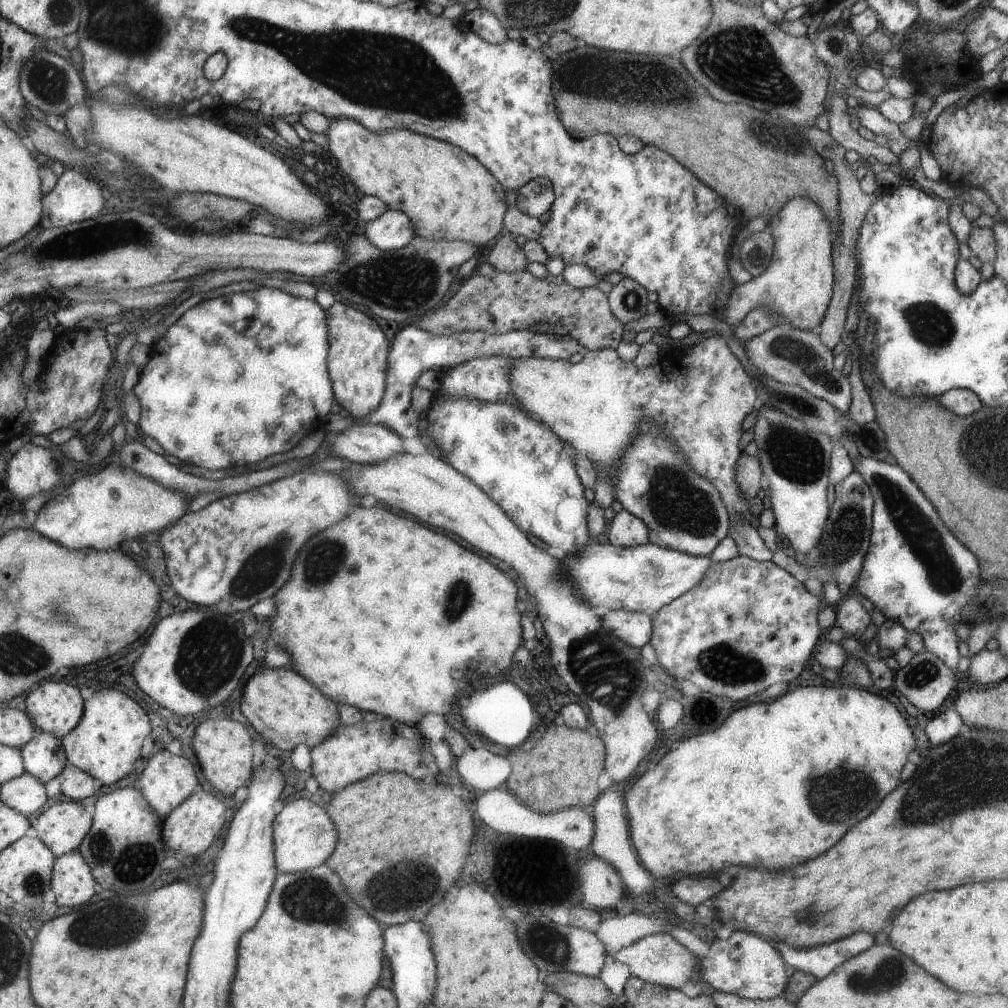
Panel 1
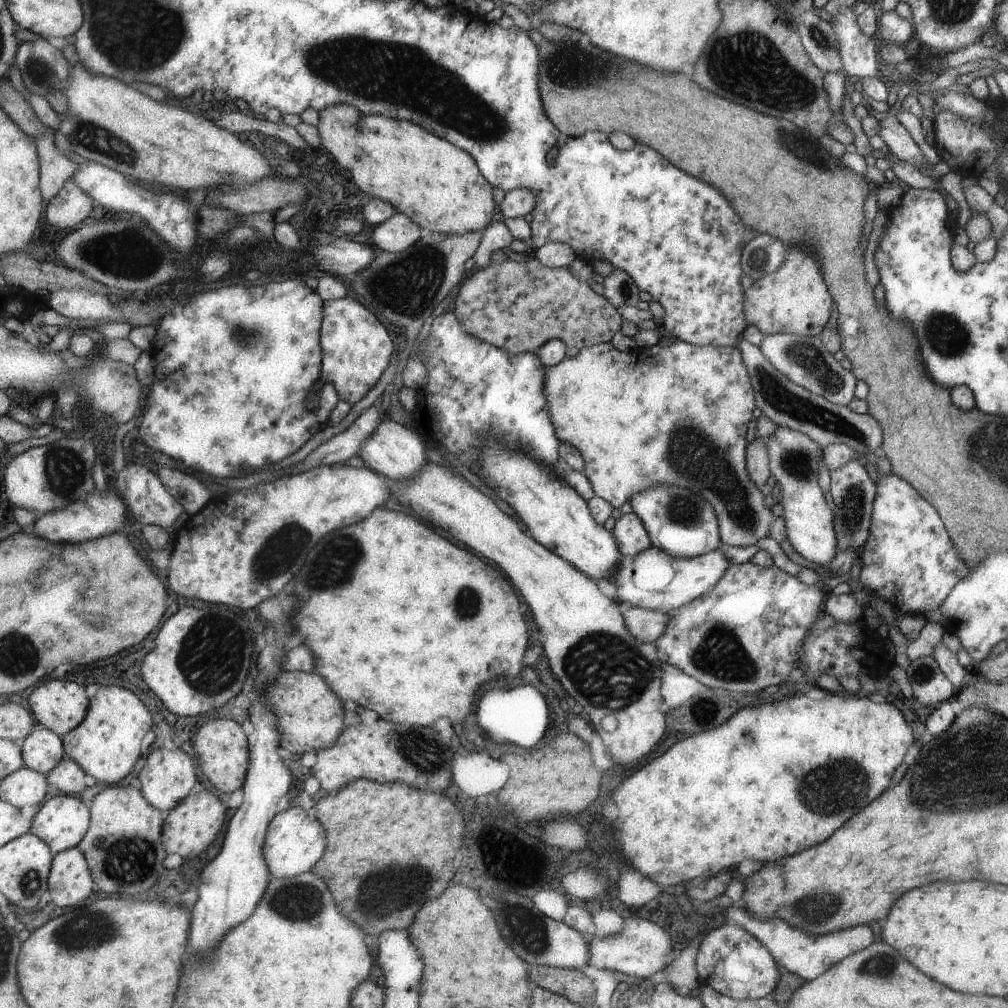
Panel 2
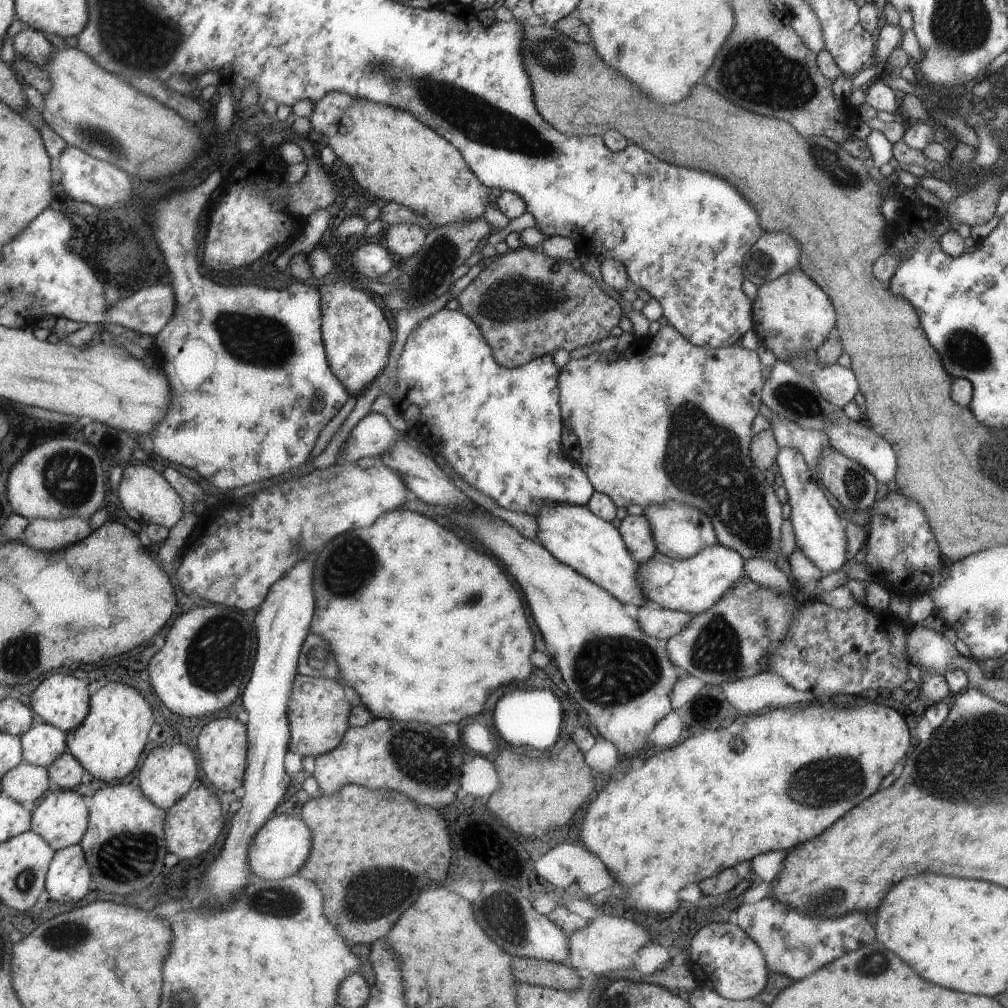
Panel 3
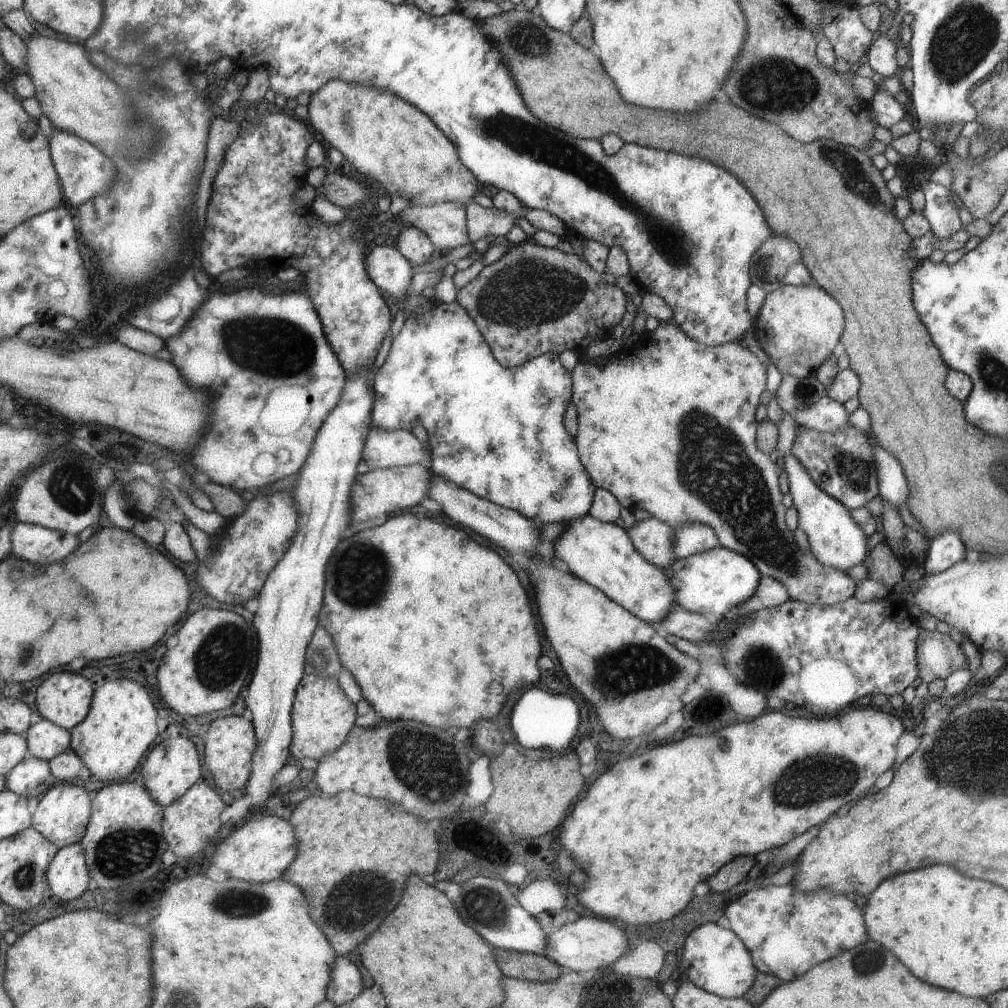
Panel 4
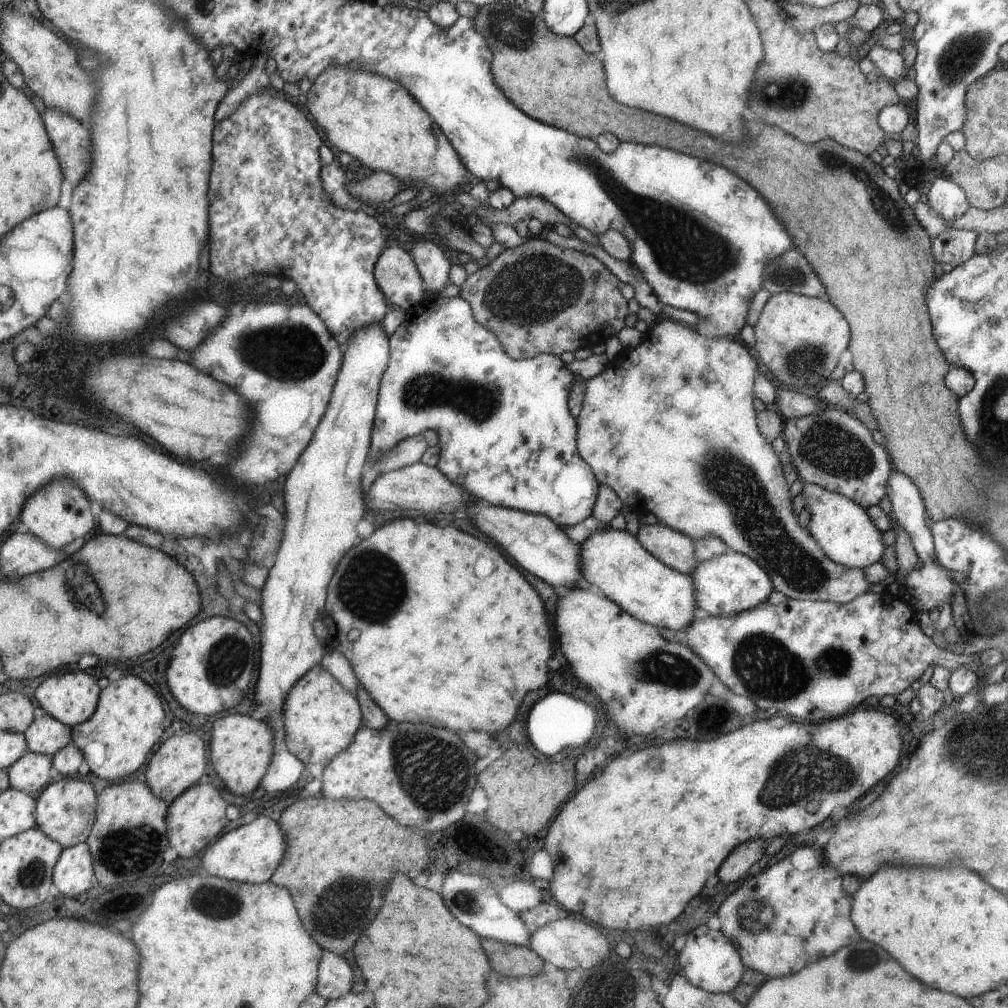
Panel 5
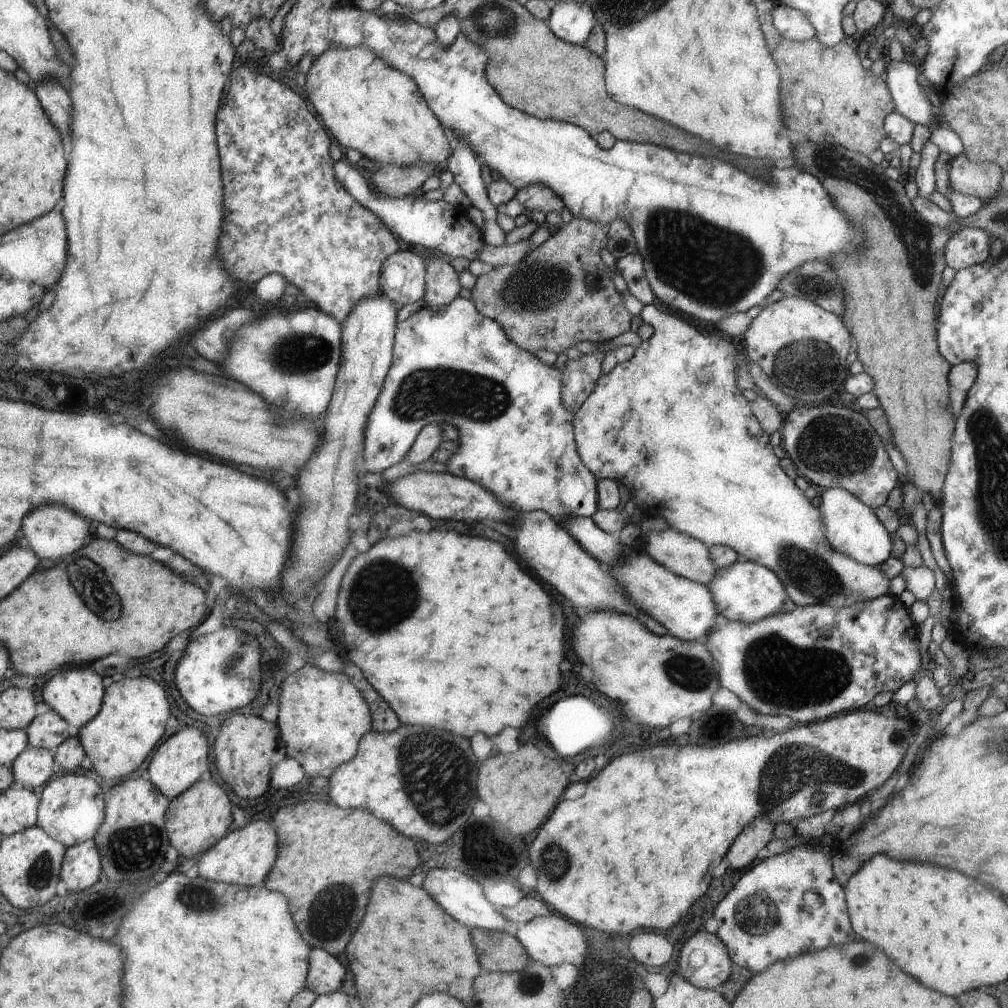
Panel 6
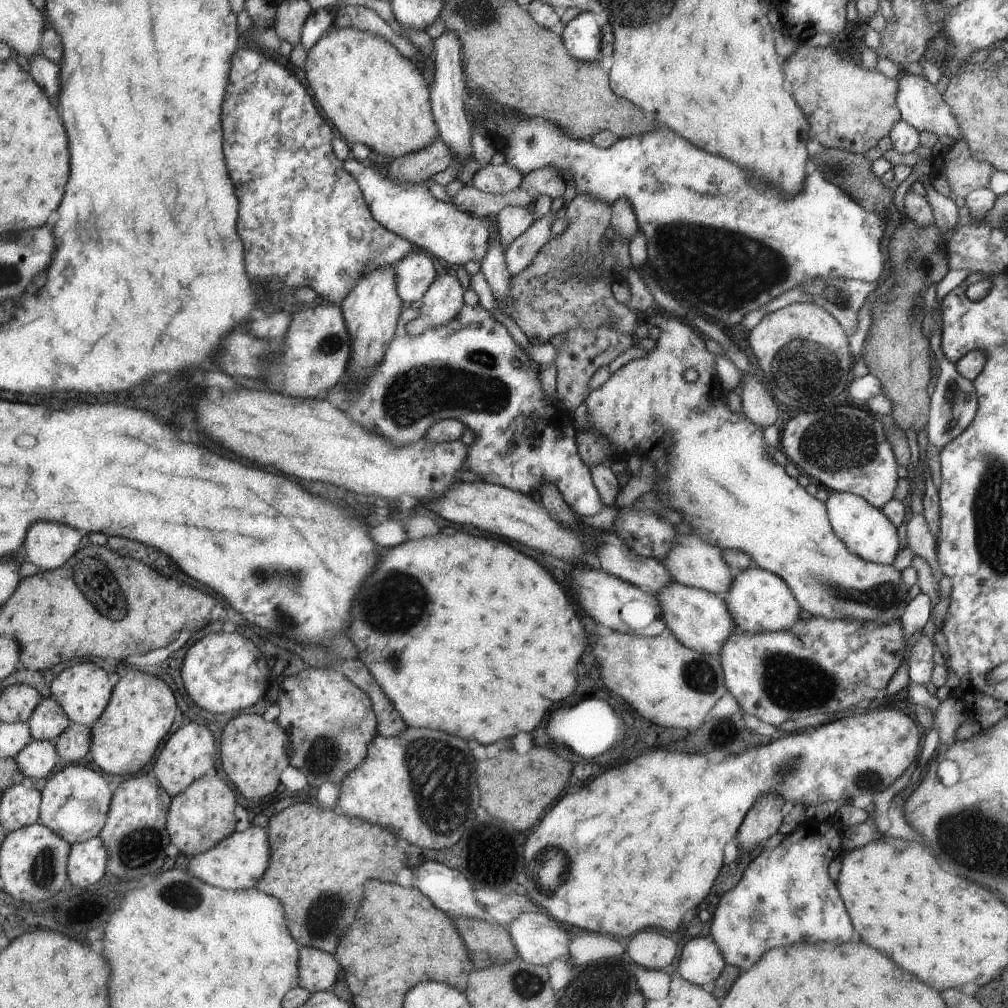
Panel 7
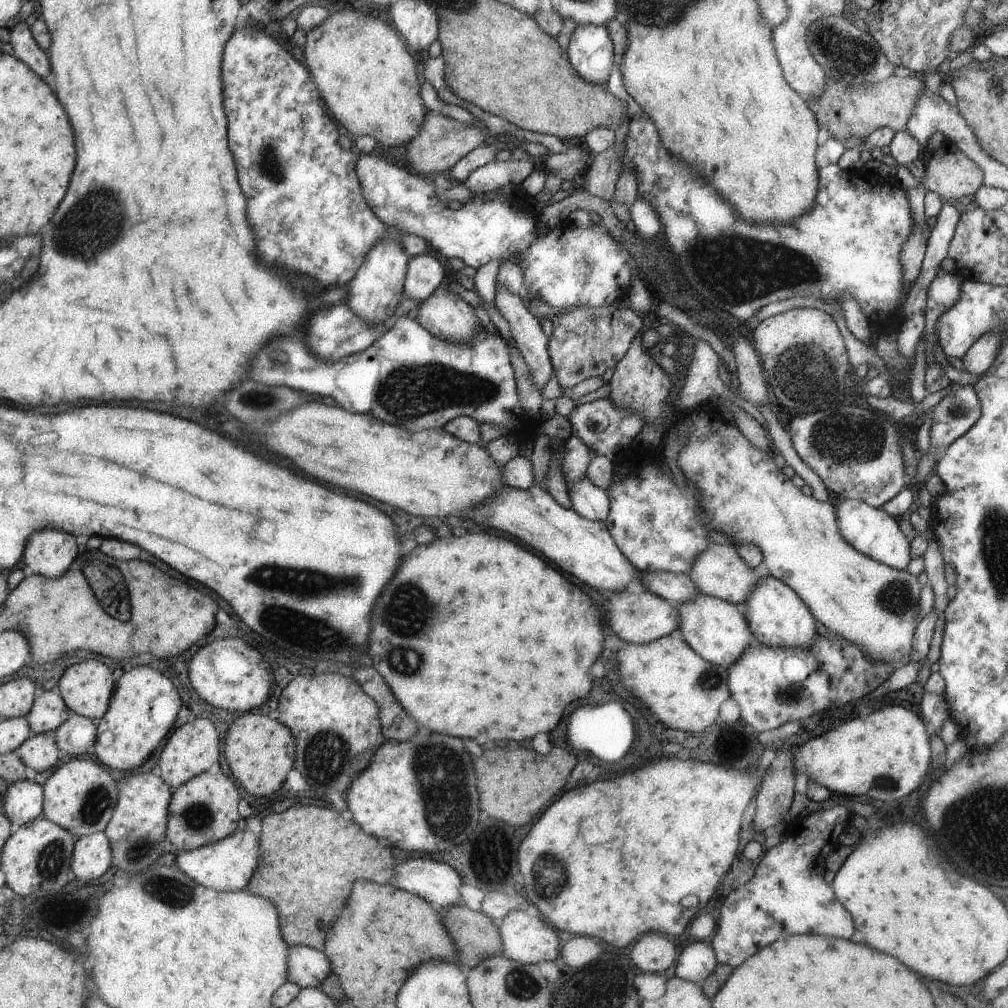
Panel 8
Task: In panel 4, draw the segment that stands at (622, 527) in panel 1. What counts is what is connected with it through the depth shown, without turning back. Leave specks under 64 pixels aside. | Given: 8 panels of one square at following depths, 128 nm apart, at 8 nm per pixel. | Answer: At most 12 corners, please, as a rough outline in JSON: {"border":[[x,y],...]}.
{"border":[[654,517],[625,529],[647,562],[677,562],[674,528]]}

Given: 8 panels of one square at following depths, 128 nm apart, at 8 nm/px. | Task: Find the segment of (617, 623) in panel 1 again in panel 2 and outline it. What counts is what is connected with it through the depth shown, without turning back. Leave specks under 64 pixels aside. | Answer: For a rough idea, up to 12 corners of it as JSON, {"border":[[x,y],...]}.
{"border":[[630,607],[626,629],[652,643],[666,628],[666,613]]}

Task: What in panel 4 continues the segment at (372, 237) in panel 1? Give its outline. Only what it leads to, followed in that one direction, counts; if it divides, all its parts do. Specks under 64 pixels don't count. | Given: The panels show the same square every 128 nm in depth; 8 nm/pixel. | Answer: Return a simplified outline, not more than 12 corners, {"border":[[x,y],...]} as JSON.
{"border":[[409,225],[395,249],[413,266],[427,264],[434,244]]}

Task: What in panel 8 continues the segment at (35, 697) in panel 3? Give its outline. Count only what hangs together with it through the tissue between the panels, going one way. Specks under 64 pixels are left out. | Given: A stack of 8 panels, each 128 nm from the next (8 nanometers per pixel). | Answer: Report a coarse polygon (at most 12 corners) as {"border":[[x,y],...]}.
{"border":[[88,659],[58,685],[73,714],[101,720],[113,668]]}

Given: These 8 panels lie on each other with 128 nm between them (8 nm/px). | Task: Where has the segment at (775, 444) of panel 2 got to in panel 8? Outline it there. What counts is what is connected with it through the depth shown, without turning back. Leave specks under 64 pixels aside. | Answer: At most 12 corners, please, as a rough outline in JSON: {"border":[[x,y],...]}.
{"border":[[857,499],[834,510],[856,551],[895,570],[911,560],[898,521]]}

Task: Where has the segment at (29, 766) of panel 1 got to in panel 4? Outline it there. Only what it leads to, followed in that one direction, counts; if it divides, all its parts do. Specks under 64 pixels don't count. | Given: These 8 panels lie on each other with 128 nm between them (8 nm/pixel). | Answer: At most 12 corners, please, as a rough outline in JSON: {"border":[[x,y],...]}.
{"border":[[46,719],[25,736],[29,754],[51,761],[72,749],[71,732]]}

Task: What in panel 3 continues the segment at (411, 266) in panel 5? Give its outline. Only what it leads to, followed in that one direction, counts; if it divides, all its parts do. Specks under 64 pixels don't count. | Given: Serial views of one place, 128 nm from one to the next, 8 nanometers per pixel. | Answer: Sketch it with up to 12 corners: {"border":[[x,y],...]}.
{"border":[[375,244],[353,255],[357,272],[376,281],[393,267],[393,255]]}

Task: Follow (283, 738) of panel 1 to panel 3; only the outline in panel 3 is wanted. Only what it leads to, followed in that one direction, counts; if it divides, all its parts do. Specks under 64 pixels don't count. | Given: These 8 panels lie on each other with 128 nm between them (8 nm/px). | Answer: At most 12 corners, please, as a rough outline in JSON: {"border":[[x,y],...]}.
{"border":[[299,675],[288,748],[326,753],[345,736],[350,704],[335,679]]}

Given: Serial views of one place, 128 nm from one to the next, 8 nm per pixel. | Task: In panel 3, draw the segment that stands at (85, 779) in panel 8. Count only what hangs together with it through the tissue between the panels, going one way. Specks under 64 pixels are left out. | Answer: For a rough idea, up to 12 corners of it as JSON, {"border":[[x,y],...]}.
{"border":[[47,795],[32,830],[56,851],[80,844],[90,825],[85,798]]}

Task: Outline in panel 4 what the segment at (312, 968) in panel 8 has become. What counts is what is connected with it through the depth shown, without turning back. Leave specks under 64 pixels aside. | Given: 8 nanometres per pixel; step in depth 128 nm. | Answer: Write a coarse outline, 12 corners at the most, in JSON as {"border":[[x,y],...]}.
{"border":[[340,955],[325,999],[340,1006],[361,992],[359,970]]}

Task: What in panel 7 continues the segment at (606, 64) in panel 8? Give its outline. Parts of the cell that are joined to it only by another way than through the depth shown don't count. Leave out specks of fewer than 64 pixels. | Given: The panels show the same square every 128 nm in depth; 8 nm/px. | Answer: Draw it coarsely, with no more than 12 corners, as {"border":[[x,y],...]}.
{"border":[[593,10],[563,25],[573,58],[599,62],[600,32]]}

